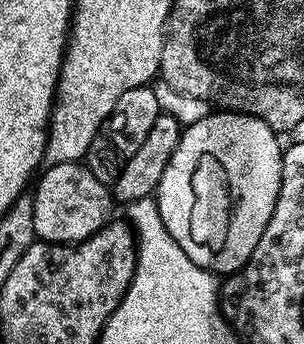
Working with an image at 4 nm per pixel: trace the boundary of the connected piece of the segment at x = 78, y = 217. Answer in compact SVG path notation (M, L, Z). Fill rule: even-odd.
M79 161L47 166L35 185L36 190L31 194L34 199L34 231L41 241L75 245L98 232L113 216L114 198L109 186L98 183L98 179L94 179L94 175L90 175L88 168Z

